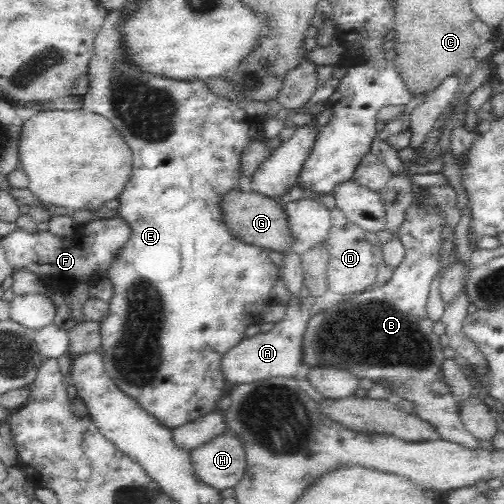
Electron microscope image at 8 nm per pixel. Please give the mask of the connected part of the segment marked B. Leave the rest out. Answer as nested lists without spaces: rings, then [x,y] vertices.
[[[415,204],[410,206],[404,224],[400,226],[400,239],[406,248],[406,256],[390,276],[371,289],[349,295],[330,308],[322,309],[309,317],[300,341],[299,366],[314,368],[336,368],[344,370],[354,378],[372,380],[385,388],[389,399],[410,400],[414,405],[414,413],[424,420],[436,425],[440,438],[452,440],[469,448],[478,446],[479,440],[462,424],[457,413],[457,399],[444,374],[444,347],[438,341],[438,335],[432,331],[432,321],[426,311],[426,300],[430,292],[430,284],[437,274],[438,259],[435,251],[438,245],[438,233],[442,217],[433,210],[423,212],[417,210]]]

